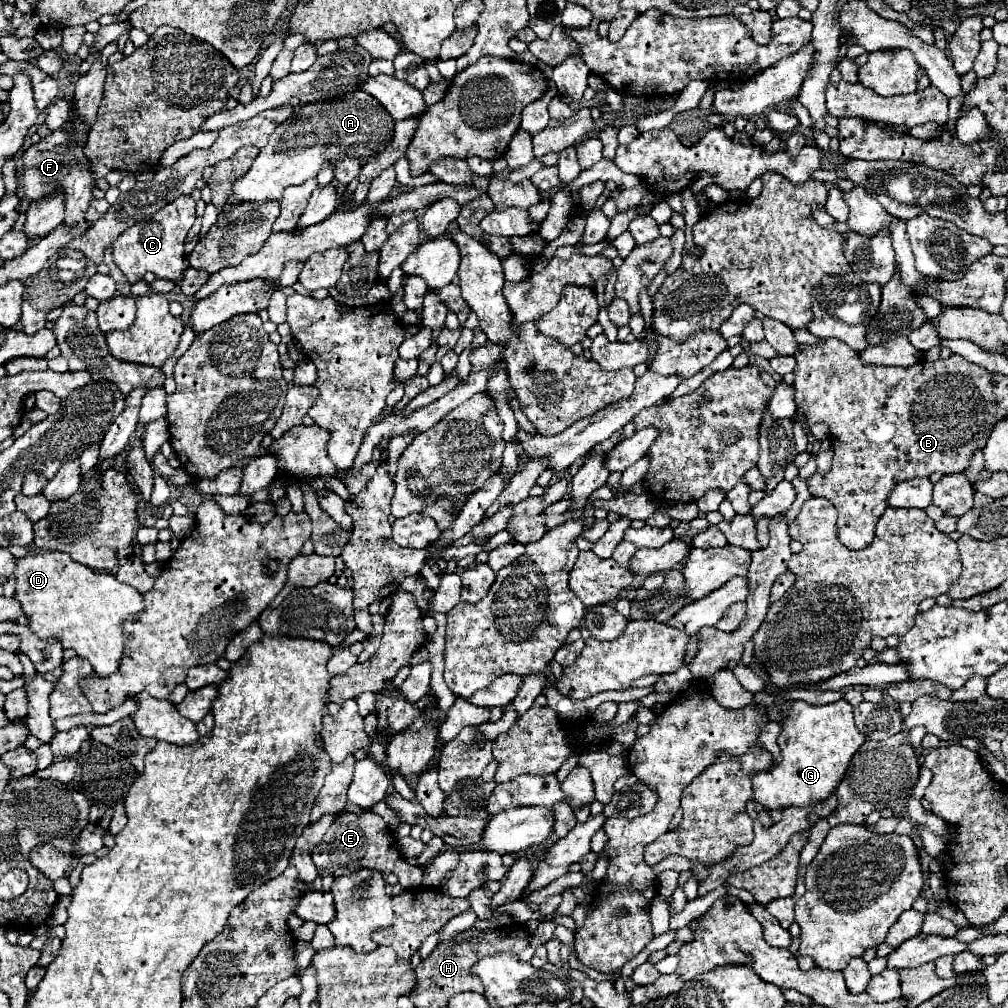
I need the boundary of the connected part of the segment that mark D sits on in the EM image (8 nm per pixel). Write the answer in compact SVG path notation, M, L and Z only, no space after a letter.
M36 545L26 547L28 553L24 557L16 557L16 601L20 603L24 615L28 617L28 627L34 635L40 639L48 637L58 637L64 645L64 649L74 649L80 657L88 659L94 671L102 677L112 675L118 671L120 657L124 653L124 635L122 635L122 621L144 609L142 595L126 585L120 583L114 575L110 573L94 573L92 569L84 567L82 563L74 561L70 555L62 551L52 551L52 549L42 549Z

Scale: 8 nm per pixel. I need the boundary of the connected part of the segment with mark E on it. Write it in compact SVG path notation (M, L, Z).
M350 811L340 813L336 817L336 821L330 825L330 829L326 831L326 835L322 837L322 841L312 849L312 859L318 867L318 873L330 873L334 877L354 873L362 867L376 869L380 873L394 873L404 889L422 885L422 877L424 877L422 867L410 865L400 857L396 839L394 839L390 827L374 811L362 811L358 815L350 813Z

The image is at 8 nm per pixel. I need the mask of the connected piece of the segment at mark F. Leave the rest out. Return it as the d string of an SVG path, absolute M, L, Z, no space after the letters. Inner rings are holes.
M58 129L48 137L44 137L40 143L32 145L28 151L24 151L22 163L24 163L24 171L22 171L24 201L32 203L42 199L44 195L50 195L54 189L64 189L66 193L64 225L74 227L84 221L84 213L92 201L92 189L96 187L96 179L90 171L90 163L84 155L84 147L80 147L78 143L72 143L68 139L68 133Z

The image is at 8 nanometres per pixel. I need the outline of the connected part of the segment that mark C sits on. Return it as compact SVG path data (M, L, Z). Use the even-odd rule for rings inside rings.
M182 195L174 199L174 203L168 203L160 211L156 211L150 221L136 223L134 227L126 229L120 237L114 239L114 261L122 269L122 273L128 277L130 283L136 283L144 277L146 271L156 273L160 279L168 281L180 281L184 273L184 239L190 227L194 225L196 209L194 199L190 195Z

